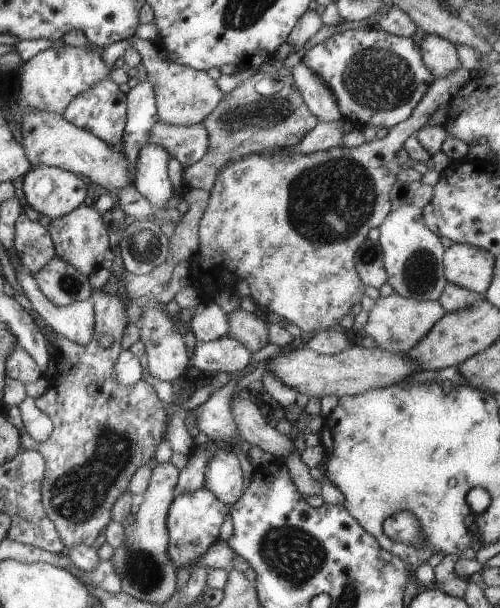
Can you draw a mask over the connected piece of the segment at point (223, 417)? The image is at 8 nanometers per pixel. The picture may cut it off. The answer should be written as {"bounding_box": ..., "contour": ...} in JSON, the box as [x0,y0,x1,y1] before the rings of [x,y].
{"bounding_box":[197,370,255,482],"contour":[[[247,370],[234,372],[231,382],[208,398],[197,408],[197,426],[213,441],[229,441],[232,451],[238,456],[246,482],[255,469],[246,451],[246,445],[240,438],[240,432],[230,409],[233,388],[242,379]]]}

